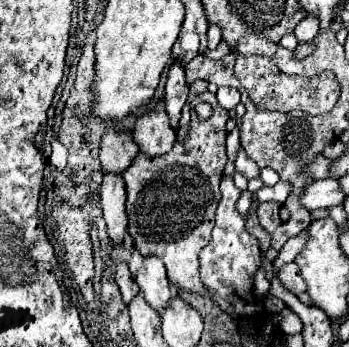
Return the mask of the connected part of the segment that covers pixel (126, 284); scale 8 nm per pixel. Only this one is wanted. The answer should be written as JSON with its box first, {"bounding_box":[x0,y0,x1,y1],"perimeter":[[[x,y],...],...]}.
{"bounding_box":[116,263,138,303],"perimeter":[[[118,263],[116,265],[116,283],[122,291],[122,297],[124,297],[124,303],[130,303],[134,299],[134,295],[138,293],[138,287],[136,287],[136,281],[132,279],[132,273],[128,269],[126,263]]]}

